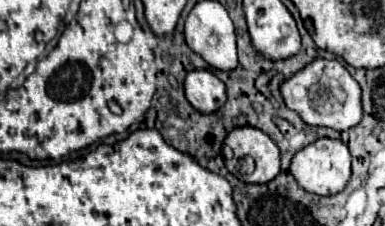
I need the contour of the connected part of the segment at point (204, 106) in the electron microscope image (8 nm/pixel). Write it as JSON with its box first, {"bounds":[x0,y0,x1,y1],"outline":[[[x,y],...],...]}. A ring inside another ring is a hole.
{"bounds":[186,71,226,113],"outline":[[[190,71],[186,81],[186,99],[200,113],[214,113],[226,101],[226,87],[212,71]]]}

